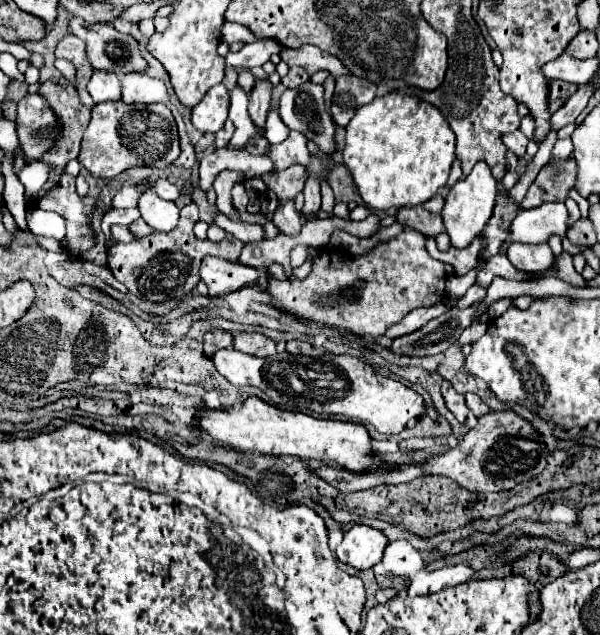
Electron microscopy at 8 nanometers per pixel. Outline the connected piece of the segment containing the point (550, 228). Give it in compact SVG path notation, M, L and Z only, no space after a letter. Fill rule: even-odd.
M563 202L541 204L531 210L521 210L509 226L507 242L539 244L547 242L551 234L565 236L567 232L565 222L567 222L567 208Z

